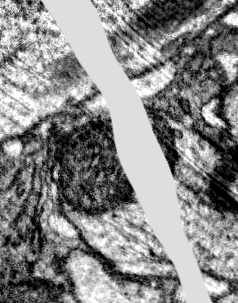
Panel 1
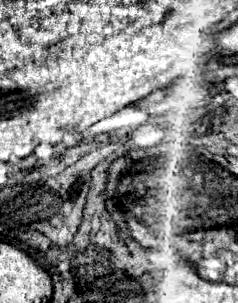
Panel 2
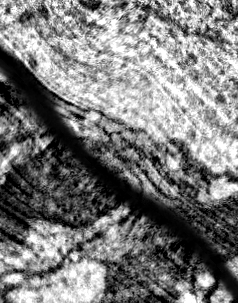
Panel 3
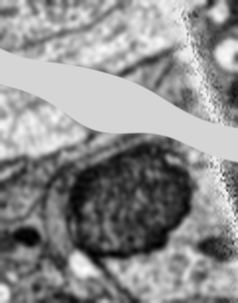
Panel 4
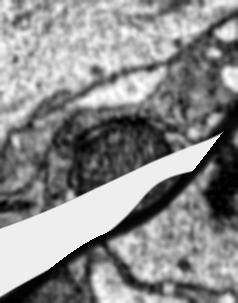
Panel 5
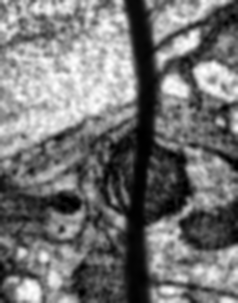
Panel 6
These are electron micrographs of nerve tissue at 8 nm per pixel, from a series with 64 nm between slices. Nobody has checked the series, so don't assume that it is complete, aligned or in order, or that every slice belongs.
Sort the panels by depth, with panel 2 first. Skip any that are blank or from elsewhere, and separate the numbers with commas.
2, 3, 6, 4, 5, 1

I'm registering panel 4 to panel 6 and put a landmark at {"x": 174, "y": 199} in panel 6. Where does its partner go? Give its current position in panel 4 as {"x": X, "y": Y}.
{"x": 192, "y": 224}

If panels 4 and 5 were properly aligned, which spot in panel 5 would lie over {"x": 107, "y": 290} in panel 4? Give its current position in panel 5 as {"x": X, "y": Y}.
{"x": 109, "y": 257}

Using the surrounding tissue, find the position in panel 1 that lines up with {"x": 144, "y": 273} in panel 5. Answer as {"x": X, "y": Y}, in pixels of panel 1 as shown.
{"x": 137, "y": 267}

